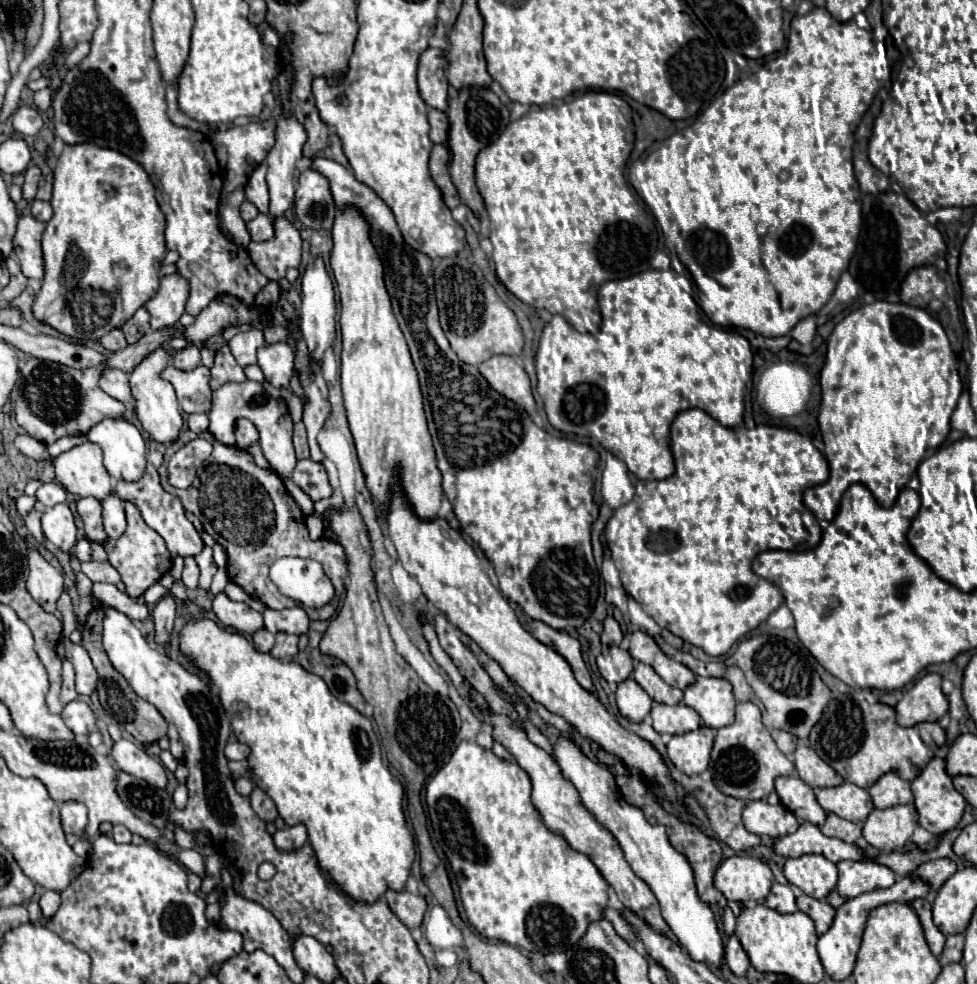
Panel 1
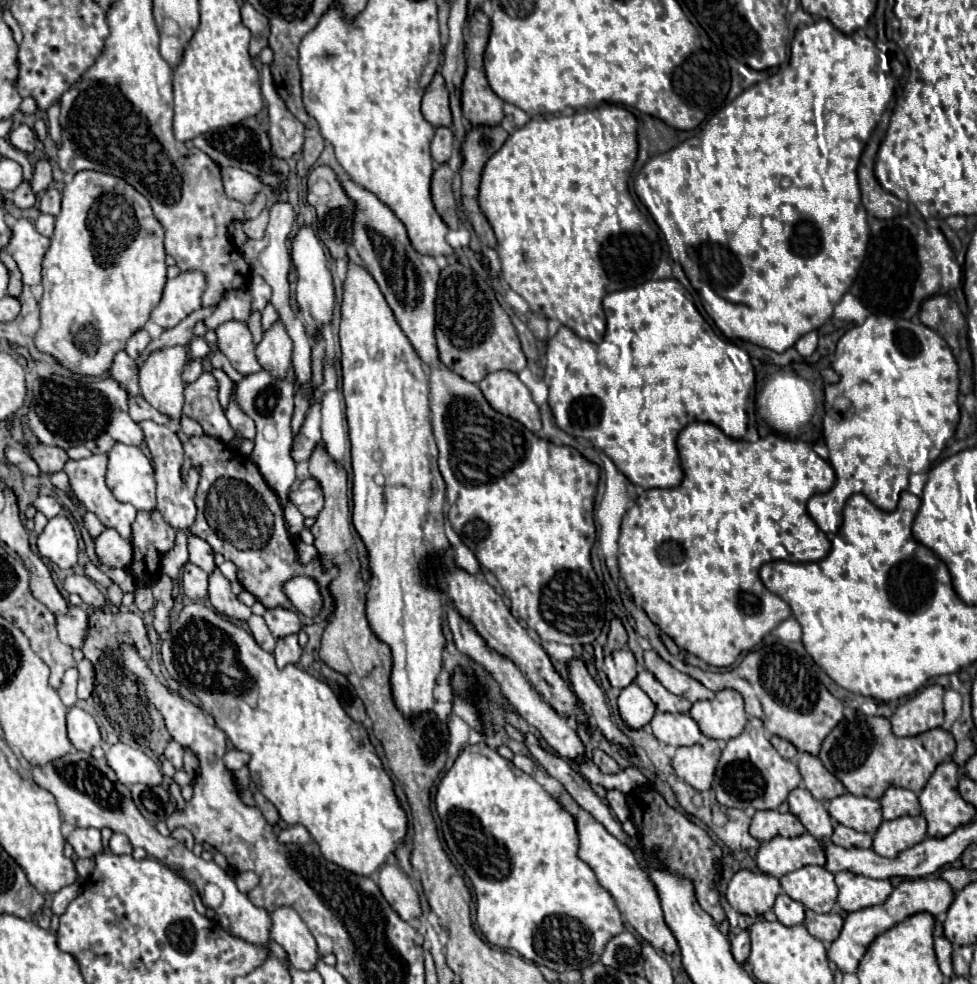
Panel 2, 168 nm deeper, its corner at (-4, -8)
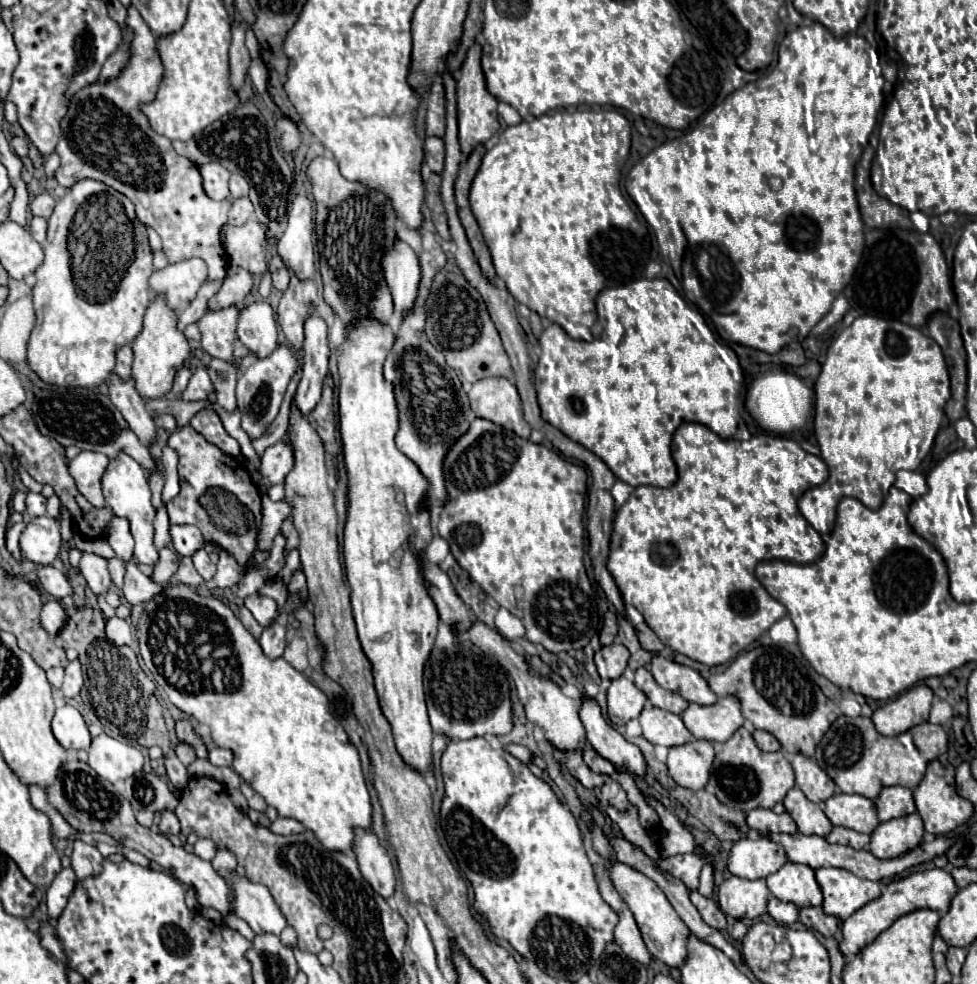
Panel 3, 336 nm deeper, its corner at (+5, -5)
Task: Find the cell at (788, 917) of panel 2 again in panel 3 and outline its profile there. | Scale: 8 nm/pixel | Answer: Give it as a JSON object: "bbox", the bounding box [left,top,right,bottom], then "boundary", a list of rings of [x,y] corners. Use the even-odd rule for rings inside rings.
{"bbox":[767,897,799,925],"boundary":[[[769,897],[769,903],[767,903],[767,913],[781,925],[791,925],[797,921],[797,915],[799,915],[799,909],[793,905],[793,903],[783,903],[779,901],[777,897]]]}

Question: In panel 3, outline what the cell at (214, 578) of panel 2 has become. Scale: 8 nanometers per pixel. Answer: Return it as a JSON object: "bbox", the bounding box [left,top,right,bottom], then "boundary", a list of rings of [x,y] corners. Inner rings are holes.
{"bbox":[193,551,217,581],"boundary":[[[197,551],[193,557],[193,563],[195,563],[195,569],[199,571],[199,575],[205,579],[205,581],[211,581],[213,579],[213,575],[215,575],[215,571],[217,571],[217,567],[209,561],[209,555],[207,555],[207,551]]]}

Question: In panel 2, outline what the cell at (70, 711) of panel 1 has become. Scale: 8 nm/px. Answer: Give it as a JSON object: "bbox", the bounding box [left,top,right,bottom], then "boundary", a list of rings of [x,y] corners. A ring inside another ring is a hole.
{"bbox":[66,708,100,752],"boundary":[[[70,708],[66,716],[66,726],[68,726],[68,738],[70,742],[82,750],[82,752],[92,752],[92,748],[100,746],[100,730],[94,722],[94,718],[84,712],[82,708]]]}

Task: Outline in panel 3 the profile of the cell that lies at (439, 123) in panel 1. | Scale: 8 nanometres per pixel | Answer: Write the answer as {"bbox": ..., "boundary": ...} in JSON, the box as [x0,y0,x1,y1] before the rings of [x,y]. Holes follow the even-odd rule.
{"bbox":[425,137,445,173],"boundary":[[[427,137],[425,139],[425,163],[433,173],[443,171],[443,159],[445,159],[445,145],[441,137]]]}

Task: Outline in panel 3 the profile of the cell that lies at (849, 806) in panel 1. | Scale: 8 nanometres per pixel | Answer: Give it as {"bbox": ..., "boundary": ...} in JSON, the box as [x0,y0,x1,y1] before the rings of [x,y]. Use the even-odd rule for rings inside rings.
{"bbox":[823,793,879,835],"boundary":[[[837,793],[825,801],[823,811],[833,825],[855,829],[867,835],[879,825],[875,803],[863,795]]]}

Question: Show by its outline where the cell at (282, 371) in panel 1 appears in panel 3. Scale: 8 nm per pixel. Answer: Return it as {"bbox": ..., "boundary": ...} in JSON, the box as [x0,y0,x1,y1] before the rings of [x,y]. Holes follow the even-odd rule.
{"bbox":[237,301,277,359],"boundary":[[[255,301],[241,309],[237,337],[259,359],[277,349],[277,323],[269,303]]]}

